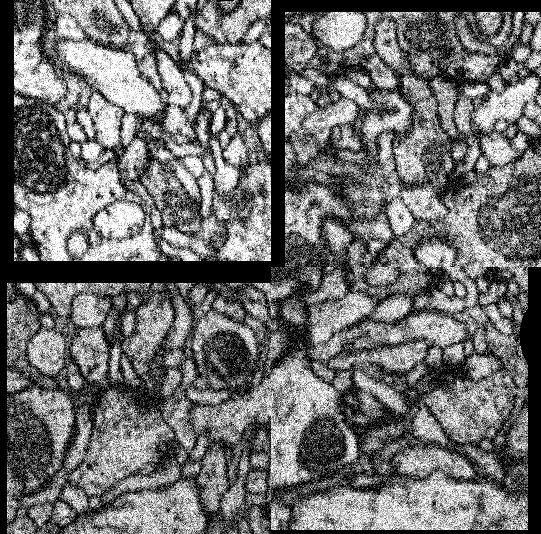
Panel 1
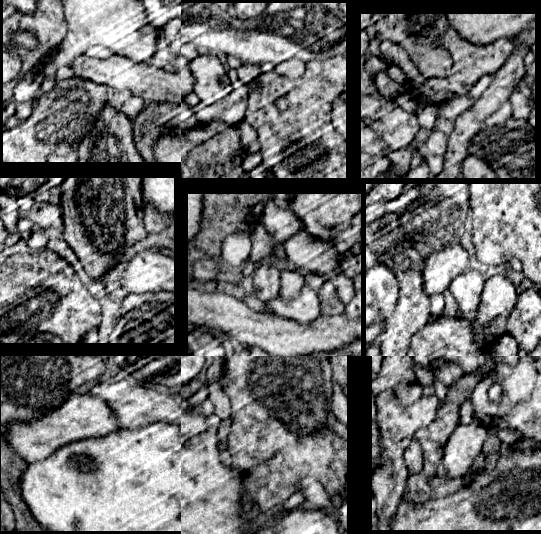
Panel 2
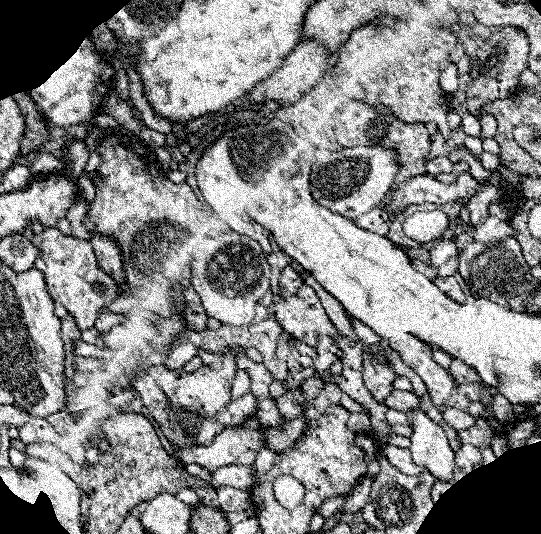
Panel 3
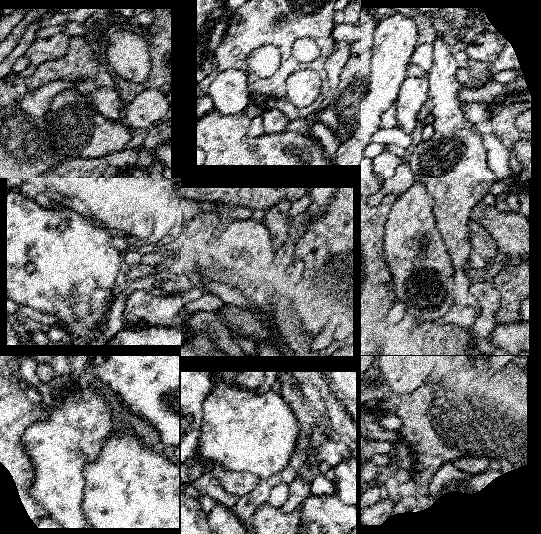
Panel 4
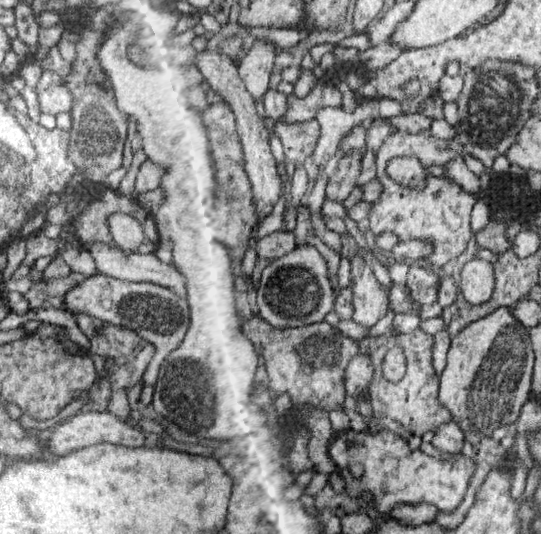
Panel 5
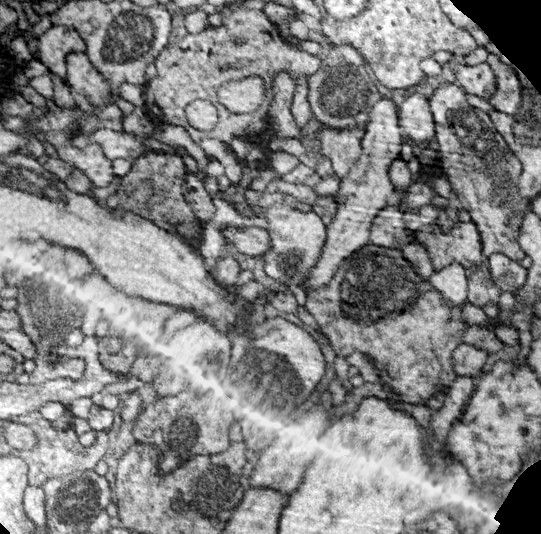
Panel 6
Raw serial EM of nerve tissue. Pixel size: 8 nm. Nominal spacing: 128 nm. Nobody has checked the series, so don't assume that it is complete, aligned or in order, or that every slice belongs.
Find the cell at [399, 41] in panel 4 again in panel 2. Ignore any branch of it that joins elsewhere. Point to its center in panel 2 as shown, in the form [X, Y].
[482, 21]

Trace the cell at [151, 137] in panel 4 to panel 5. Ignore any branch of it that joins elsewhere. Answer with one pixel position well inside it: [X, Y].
[423, 285]

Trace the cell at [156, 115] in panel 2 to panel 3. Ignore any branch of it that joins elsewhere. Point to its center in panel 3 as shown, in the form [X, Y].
[378, 377]

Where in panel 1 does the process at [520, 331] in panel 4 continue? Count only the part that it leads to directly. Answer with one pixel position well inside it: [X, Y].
[509, 104]

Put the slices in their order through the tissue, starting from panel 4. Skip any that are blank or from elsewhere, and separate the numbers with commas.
4, 1, 5, 3, 6, 2

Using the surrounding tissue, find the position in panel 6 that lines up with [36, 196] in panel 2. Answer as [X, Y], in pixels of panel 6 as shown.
[94, 376]

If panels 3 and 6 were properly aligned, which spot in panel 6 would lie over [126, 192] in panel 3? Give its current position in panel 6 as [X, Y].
[403, 340]

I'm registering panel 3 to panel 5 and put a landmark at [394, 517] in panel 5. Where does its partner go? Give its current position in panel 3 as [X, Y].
[6, 164]

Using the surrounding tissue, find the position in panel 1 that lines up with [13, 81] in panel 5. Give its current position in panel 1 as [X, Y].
[517, 125]

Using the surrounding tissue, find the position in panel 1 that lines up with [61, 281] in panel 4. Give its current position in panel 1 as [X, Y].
[181, 529]

